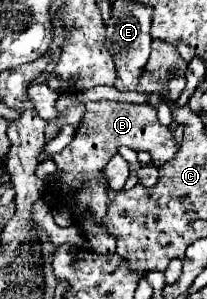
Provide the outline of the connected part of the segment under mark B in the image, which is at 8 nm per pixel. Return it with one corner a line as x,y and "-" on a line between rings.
87,102
85,116
77,128
75,138
67,148
53,156
57,164
55,180
61,180
61,208
65,208
73,224
81,226
85,218
93,218
95,224
105,216
109,196
107,196
107,180
103,178
103,166
117,154
119,146
129,146
131,150
147,150
153,156
153,162
165,164
177,152
173,134
167,126
161,126
155,110
149,104
129,104
129,102

